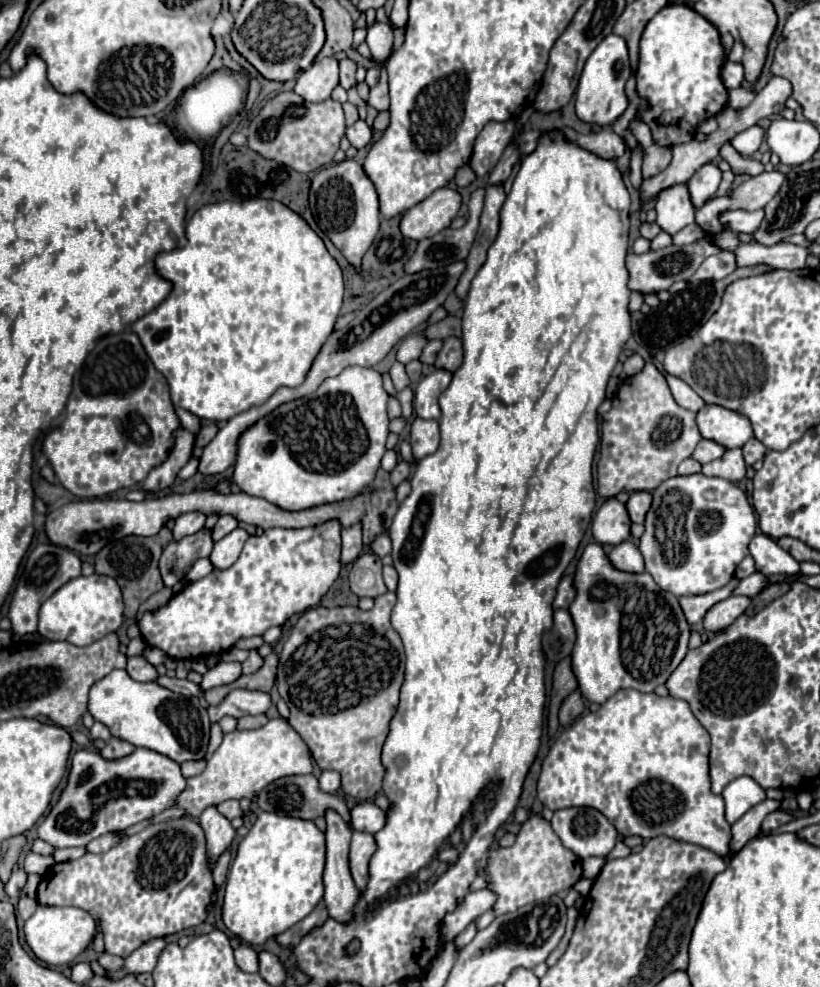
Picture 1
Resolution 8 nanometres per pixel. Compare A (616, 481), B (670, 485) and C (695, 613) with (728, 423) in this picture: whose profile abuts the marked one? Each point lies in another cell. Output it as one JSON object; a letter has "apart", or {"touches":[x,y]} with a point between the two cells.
{"A":{"touches":[698,427]},"B":"apart","C":"apart"}

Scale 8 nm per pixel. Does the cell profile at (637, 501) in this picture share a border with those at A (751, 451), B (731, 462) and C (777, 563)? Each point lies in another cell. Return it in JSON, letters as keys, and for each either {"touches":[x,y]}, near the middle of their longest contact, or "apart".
{"A":"apart","B":"apart","C":"apart"}

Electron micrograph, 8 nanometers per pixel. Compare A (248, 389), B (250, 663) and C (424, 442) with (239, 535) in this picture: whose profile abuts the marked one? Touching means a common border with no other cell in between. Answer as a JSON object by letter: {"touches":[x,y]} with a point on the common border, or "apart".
{"A":"apart","B":"apart","C":"apart"}

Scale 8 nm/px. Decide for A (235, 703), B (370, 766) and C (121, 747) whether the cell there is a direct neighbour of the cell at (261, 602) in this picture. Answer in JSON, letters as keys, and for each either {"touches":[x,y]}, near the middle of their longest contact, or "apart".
{"A":"apart","B":{"touches":[309,608]},"C":"apart"}

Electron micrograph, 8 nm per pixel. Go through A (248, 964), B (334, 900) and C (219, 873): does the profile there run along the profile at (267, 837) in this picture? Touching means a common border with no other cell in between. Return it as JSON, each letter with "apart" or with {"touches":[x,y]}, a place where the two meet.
{"A":{"touches":[247,944]},"B":{"touches":[324,866]},"C":{"touches":[227,870]}}

